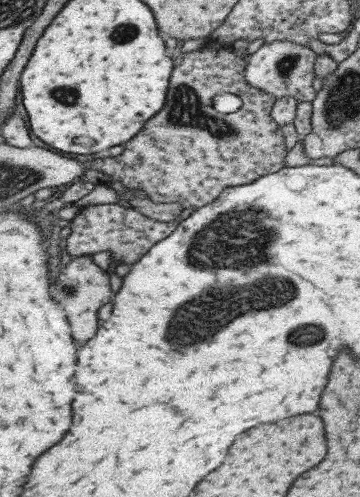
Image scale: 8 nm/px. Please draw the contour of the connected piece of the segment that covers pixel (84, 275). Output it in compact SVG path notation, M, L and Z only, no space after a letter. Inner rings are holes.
M95 255L78 256L66 265L59 278L54 294L59 300L59 305L67 311L74 334L79 341L89 341L97 335L103 320L101 312L104 306L113 302L116 298L111 287L111 274L104 270L95 259Z

